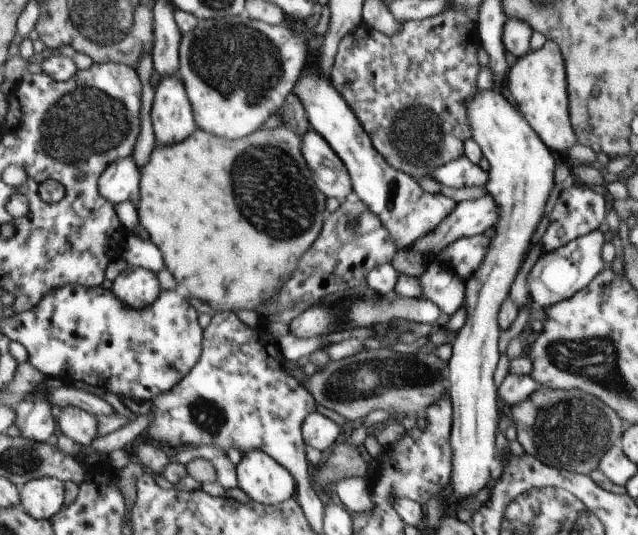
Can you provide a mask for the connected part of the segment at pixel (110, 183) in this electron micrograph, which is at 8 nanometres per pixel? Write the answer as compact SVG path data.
M133 156L116 160L100 178L101 194L113 204L141 202L141 168Z

